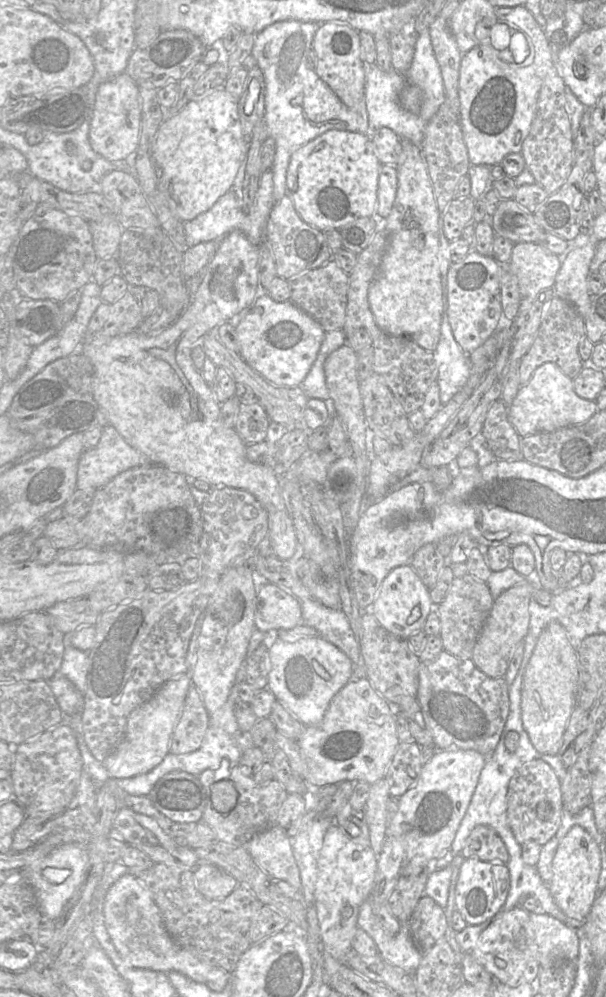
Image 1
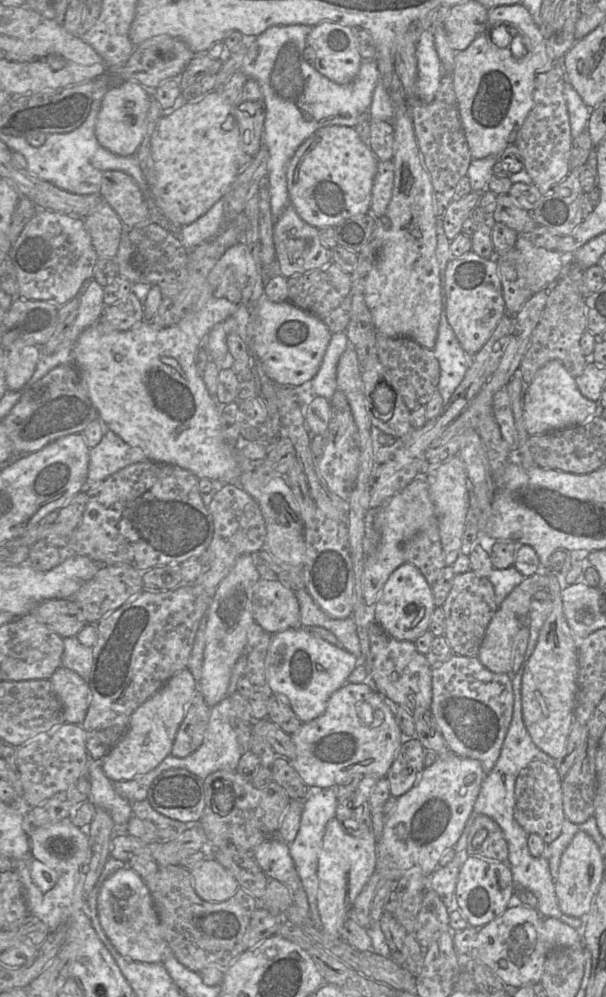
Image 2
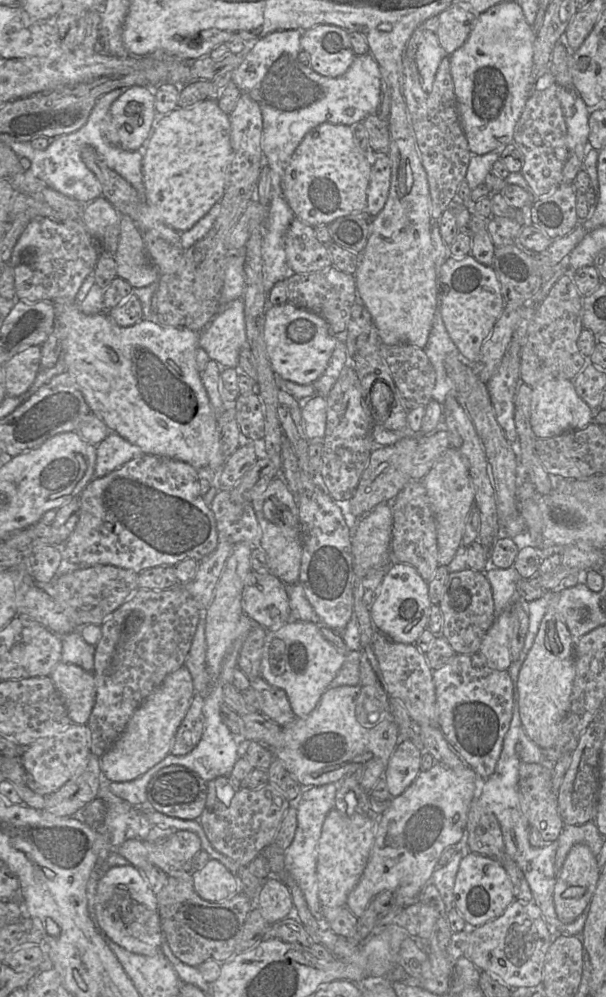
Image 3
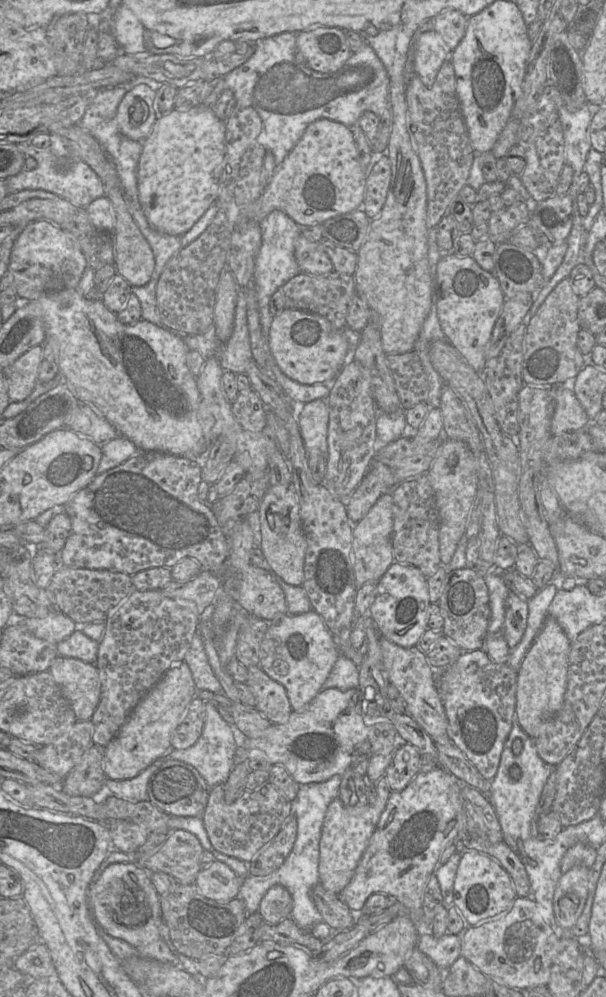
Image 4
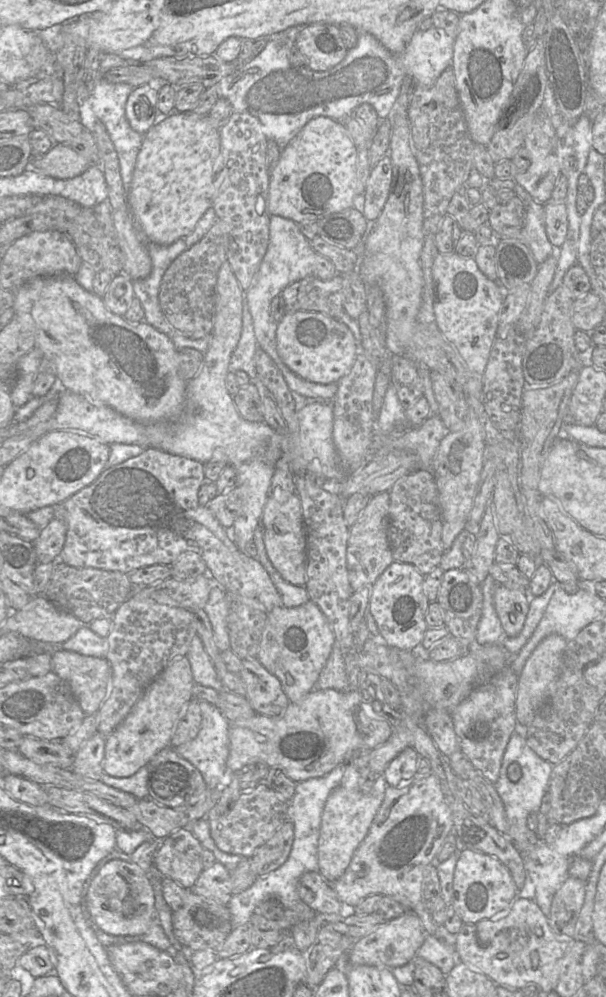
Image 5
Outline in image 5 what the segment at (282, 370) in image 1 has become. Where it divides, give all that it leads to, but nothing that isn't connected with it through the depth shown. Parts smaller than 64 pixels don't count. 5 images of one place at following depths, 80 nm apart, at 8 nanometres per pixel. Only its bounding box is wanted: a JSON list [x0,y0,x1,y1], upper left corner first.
[276,312,356,384]

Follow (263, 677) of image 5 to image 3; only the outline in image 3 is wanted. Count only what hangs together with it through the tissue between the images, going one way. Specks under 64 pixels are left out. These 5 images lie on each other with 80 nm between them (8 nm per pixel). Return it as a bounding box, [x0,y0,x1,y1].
[250,676,296,727]

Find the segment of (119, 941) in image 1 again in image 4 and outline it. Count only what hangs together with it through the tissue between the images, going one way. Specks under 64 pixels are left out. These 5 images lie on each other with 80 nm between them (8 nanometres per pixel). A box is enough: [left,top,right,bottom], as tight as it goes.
[90,863,160,947]

